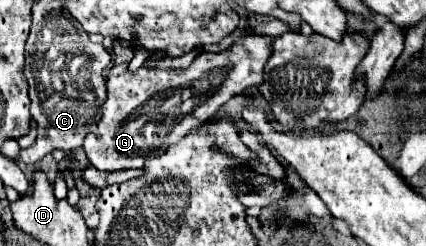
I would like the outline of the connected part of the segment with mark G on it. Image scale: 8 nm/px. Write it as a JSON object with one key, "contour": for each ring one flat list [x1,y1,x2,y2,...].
{"contour":[[245,33,235,37,233,45,221,53,201,53,195,61,183,71,163,71,163,69,137,69,135,73,123,73,107,79,107,101,103,103,103,117,97,125,97,131,91,137,85,137,83,149,93,167,101,171,123,171,123,169,143,169,145,157,161,155,169,145,181,141,191,129,201,127,207,119,215,117,223,103,235,93,243,93,247,87,257,87,263,81,265,61,273,55,273,37]]}

